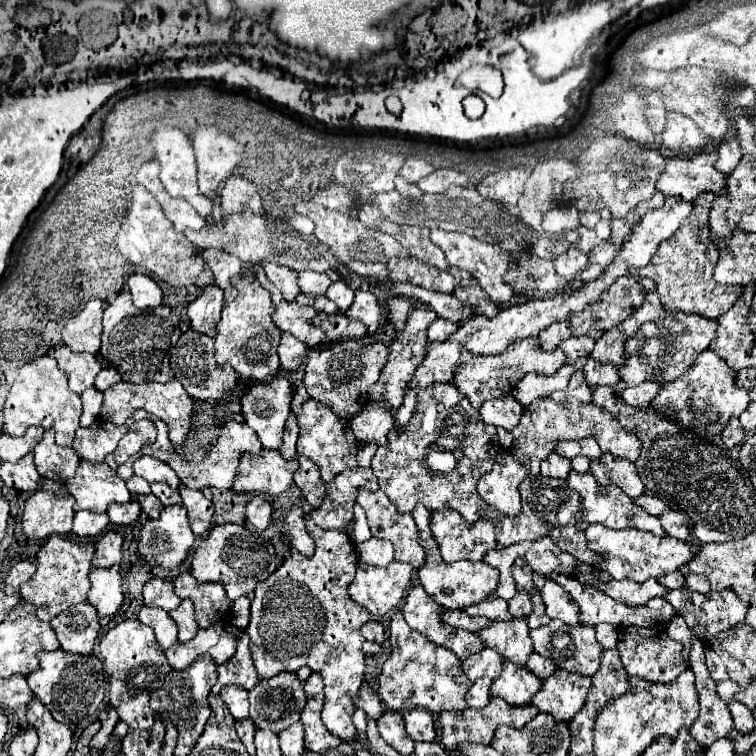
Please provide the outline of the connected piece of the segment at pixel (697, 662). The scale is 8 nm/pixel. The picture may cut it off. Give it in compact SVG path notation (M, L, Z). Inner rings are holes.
M691 637L691 651L689 651L689 667L695 673L695 687L699 693L699 717L693 723L691 737L701 745L709 747L717 739L727 737L733 731L733 717L729 707L721 697L717 697L715 681L711 679L705 667L705 647L701 639Z

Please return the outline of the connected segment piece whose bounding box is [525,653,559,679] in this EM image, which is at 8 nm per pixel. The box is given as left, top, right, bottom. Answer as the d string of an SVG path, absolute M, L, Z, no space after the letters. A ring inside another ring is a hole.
M533 653L533 655L529 657L525 669L529 669L529 671L531 671L533 675L537 675L539 679L545 679L545 677L551 677L559 667L557 667L553 661L549 661L549 659Z

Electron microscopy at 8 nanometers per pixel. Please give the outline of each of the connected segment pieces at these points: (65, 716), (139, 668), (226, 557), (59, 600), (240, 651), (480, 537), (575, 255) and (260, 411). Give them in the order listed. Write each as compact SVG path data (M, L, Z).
M63 649L39 653L39 669L27 675L27 683L51 715L69 727L77 727L83 721L93 723L99 717L101 701L105 699L107 689L103 663L95 655L77 655Z
M127 619L109 629L101 637L99 647L109 675L111 707L119 713L119 719L129 725L129 729L149 729L155 721L155 713L149 707L149 695L165 683L165 677L171 671L165 653L157 649L153 629L141 625L141 621Z
M235 523L215 525L195 547L195 555L191 561L193 577L201 583L205 581L221 583L231 601L253 593L257 581L263 581L275 569L277 569L277 555L271 541L261 537L257 531L251 531L245 525Z
M51 537L37 553L37 573L21 585L21 599L35 605L37 615L43 621L49 621L51 617L61 613L65 607L87 601L87 591L89 591L87 573L91 569L93 553L95 553L93 543Z
M247 633L237 643L237 653L233 655L233 659L219 665L217 673L219 673L219 679L211 689L213 695L219 695L229 685L239 685L239 687L243 687L247 691L251 691L257 685L259 677L257 677L255 663L253 663L251 651L249 651L249 635Z
M441 509L431 515L431 531L445 563L461 559L481 561L483 553L497 547L495 525L487 517L477 523L469 523L457 511Z
M571 247L565 255L555 257L555 271L567 279L567 281L575 281L579 279L579 275L587 269L589 265L589 257L585 253L581 253L577 247Z
M283 377L269 385L253 385L241 397L245 423L257 433L263 449L279 449L283 427L291 411L291 383Z

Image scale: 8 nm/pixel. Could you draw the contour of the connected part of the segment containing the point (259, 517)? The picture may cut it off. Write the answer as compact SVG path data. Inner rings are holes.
M257 495L253 497L249 503L247 503L247 521L257 527L257 529L265 529L269 525L269 519L271 519L271 503Z

